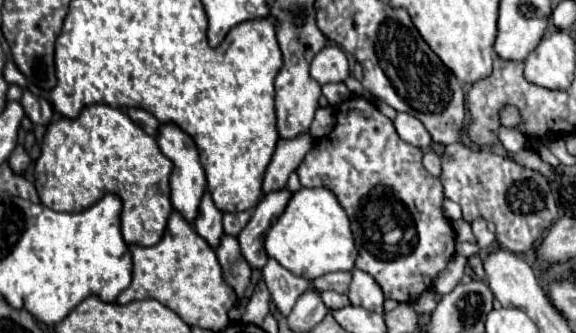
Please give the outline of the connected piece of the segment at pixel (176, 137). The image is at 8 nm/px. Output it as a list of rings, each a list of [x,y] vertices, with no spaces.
[[[162,123],[158,127],[156,141],[160,145],[160,151],[174,163],[172,177],[170,177],[172,205],[174,205],[176,211],[180,211],[184,215],[186,221],[192,223],[196,219],[196,215],[198,215],[198,205],[200,205],[200,199],[202,199],[202,195],[206,191],[206,177],[204,177],[204,169],[200,165],[200,155],[198,155],[196,143],[188,133],[178,129],[178,125],[174,125],[174,123]]]

